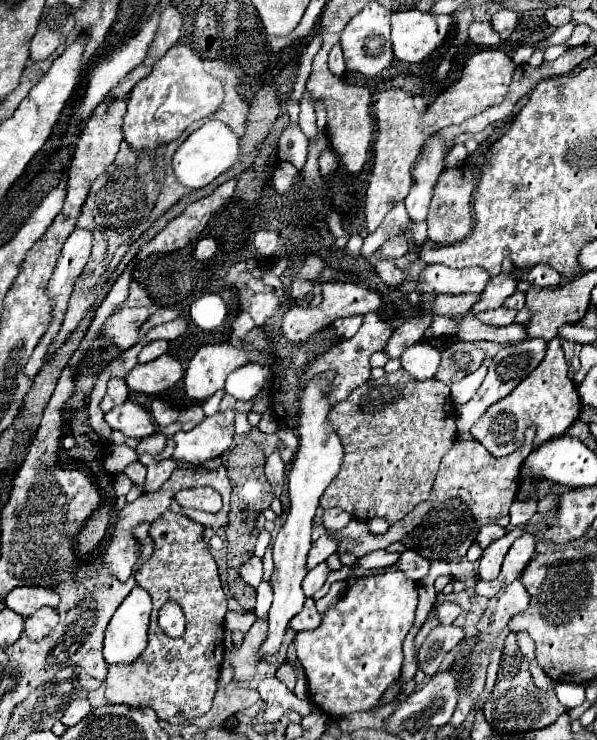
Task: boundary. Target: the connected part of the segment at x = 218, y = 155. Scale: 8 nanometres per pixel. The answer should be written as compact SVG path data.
M207 121L203 127L193 131L187 141L177 149L173 157L173 169L177 179L191 187L201 189L215 181L219 175L229 171L239 161L239 137L223 121Z

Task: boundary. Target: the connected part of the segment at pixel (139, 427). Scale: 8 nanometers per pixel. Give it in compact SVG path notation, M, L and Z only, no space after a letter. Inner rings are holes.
M127 401L125 405L111 409L105 415L105 421L109 423L111 429L123 431L127 437L149 437L155 433L155 427L147 409L133 401Z

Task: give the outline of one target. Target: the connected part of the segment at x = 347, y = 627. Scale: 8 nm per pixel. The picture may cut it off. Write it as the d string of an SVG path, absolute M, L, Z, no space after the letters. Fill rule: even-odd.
M389 565L377 569L375 575L365 581L357 581L349 585L343 597L331 605L323 617L321 625L313 631L299 631L295 635L295 651L301 661L311 701L331 717L343 717L355 711L371 711L381 703L383 693L399 679L401 663L403 663L403 639L413 625L415 609L417 609L417 581L405 577L405 573L397 565Z

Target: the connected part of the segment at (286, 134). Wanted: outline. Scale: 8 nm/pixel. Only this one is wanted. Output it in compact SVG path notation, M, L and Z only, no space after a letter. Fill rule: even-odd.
M289 125L281 133L281 137L277 141L277 147L279 147L281 161L293 163L299 171L303 169L303 165L307 161L307 137L299 129L299 125L293 125L293 127Z

